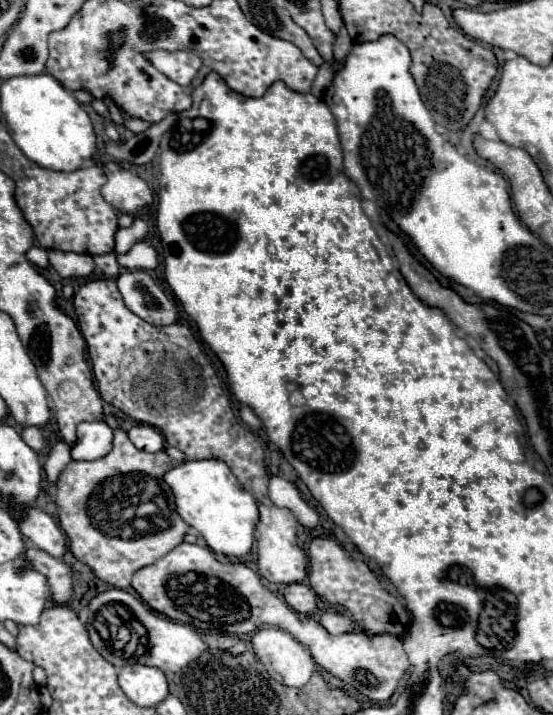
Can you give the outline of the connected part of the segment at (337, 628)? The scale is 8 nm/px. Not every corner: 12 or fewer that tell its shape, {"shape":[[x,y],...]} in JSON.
{"shape":[[322,614],[322,626],[330,634],[348,634],[356,628],[344,614]]}

